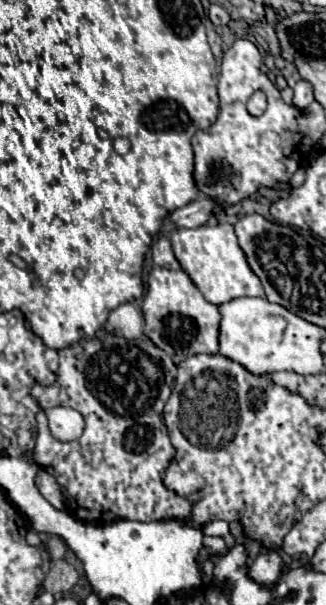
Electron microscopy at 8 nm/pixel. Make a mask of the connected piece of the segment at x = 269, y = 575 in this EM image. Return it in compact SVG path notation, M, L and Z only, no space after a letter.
M277 552L259 554L249 564L249 576L261 584L271 586L281 574L281 558Z

